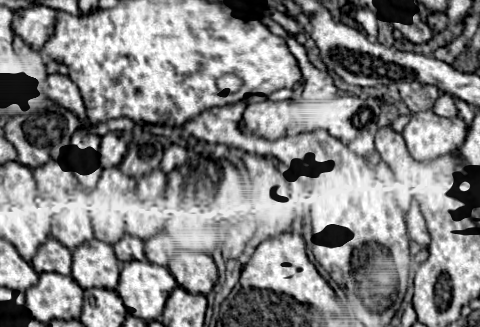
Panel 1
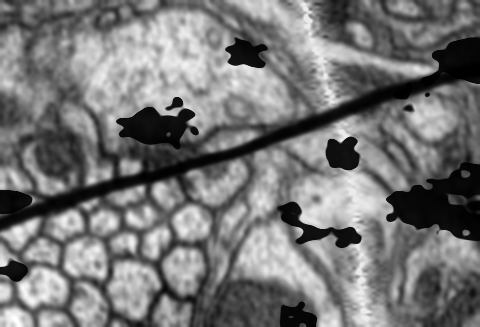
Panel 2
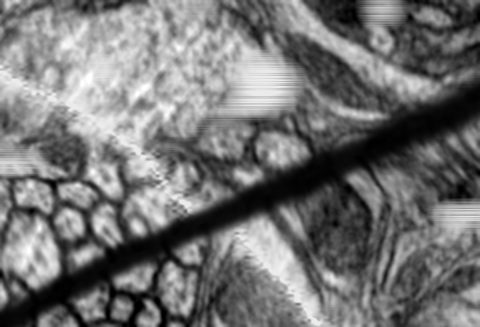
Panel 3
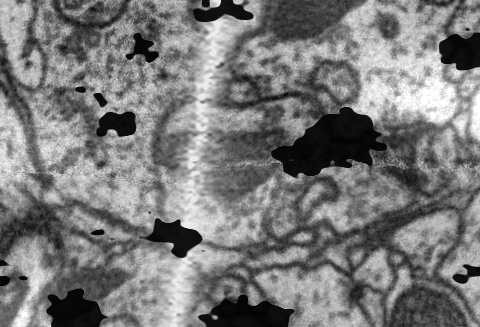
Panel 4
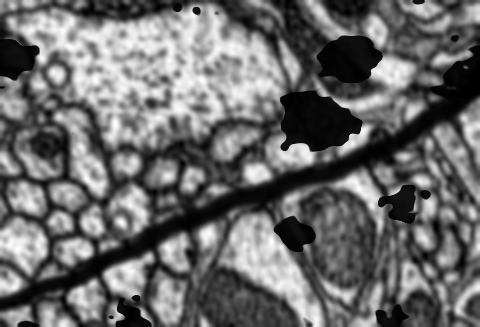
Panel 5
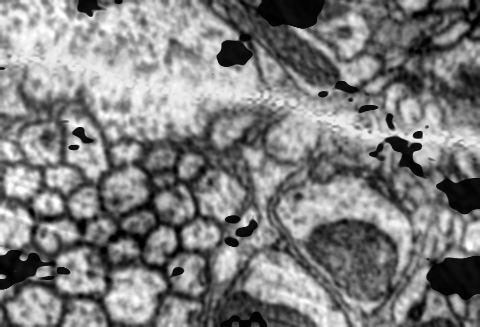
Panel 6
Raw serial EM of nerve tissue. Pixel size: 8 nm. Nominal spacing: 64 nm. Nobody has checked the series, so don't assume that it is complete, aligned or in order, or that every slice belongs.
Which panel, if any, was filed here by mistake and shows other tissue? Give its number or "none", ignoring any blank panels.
4

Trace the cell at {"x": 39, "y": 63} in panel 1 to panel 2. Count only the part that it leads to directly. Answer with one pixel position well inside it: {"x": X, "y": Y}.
{"x": 44, "y": 94}

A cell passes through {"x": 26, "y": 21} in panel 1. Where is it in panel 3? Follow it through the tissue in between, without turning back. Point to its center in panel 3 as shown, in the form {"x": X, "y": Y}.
{"x": 15, "y": 51}

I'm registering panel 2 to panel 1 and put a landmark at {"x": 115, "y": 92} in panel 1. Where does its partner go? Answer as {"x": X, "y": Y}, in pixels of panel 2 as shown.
{"x": 127, "y": 110}

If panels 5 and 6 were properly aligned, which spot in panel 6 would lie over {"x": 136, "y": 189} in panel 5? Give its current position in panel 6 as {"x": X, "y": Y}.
{"x": 135, "y": 170}

